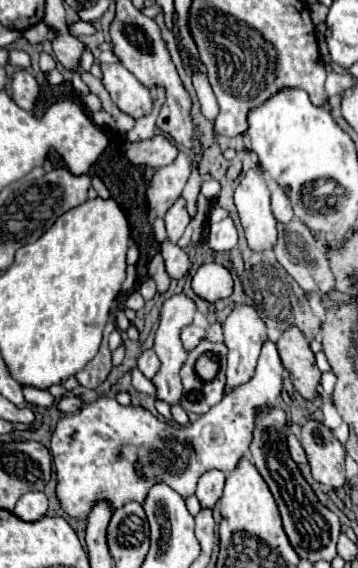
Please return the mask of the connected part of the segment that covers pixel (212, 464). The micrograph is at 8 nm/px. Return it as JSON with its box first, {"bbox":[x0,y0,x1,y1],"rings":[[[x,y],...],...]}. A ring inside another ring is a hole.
{"bbox":[50,339,284,519],"rings":[[[268,339],[262,345],[254,377],[246,385],[230,391],[190,427],[172,427],[172,423],[158,421],[142,407],[122,407],[106,395],[82,407],[80,413],[64,415],[56,425],[50,447],[58,471],[56,493],[62,509],[80,519],[100,499],[108,499],[114,509],[128,501],[142,503],[148,489],[156,483],[168,483],[182,497],[188,497],[196,491],[196,481],[202,473],[210,469],[236,469],[240,457],[248,455],[256,413],[280,403],[282,373],[284,367],[276,343]]]}

